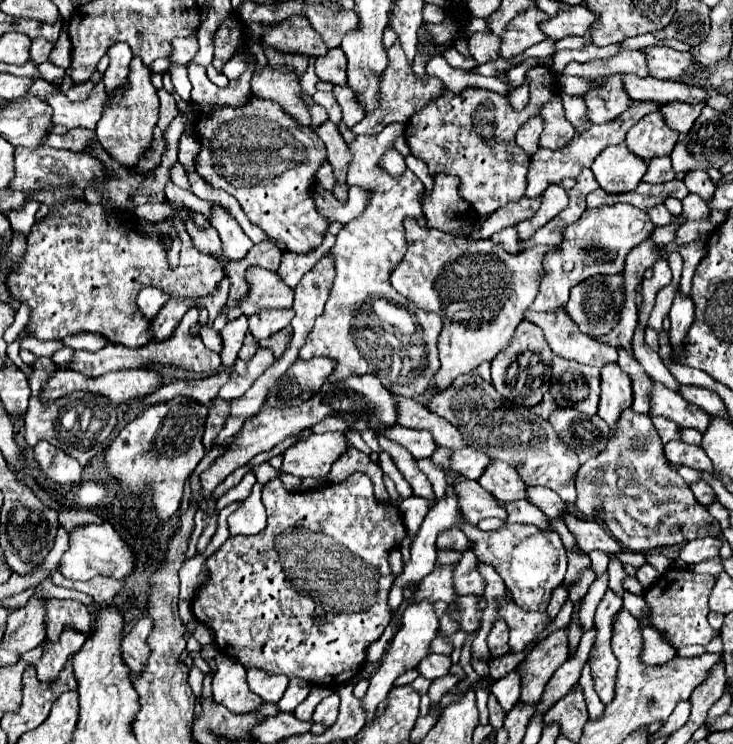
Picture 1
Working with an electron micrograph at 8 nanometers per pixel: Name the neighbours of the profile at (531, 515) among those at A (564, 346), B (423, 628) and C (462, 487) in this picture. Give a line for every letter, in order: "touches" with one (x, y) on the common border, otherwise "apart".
A: apart
B: apart
C: touches (505, 509)

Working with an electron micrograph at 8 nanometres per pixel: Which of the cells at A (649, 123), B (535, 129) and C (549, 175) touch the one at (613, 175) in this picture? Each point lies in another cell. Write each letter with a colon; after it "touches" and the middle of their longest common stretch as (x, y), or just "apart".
A: touches (634, 153)
B: apart
C: touches (603, 150)

